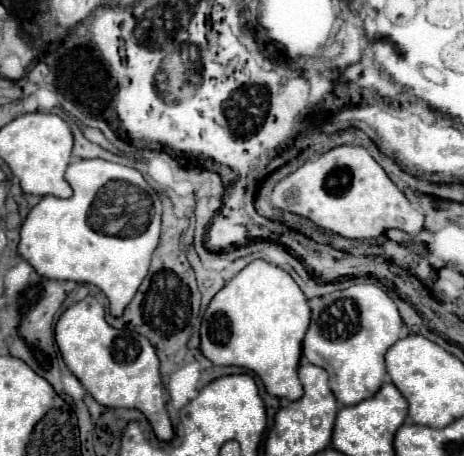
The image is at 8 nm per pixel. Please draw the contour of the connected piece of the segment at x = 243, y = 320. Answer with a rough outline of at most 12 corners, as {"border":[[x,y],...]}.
{"border":[[256,259],[208,303],[200,351],[296,401],[310,307]]}

